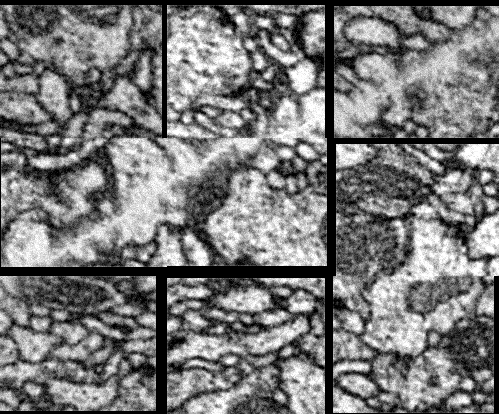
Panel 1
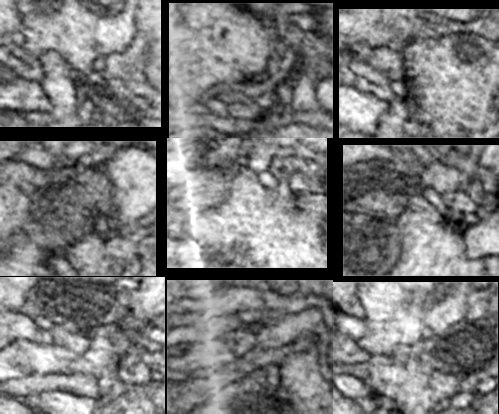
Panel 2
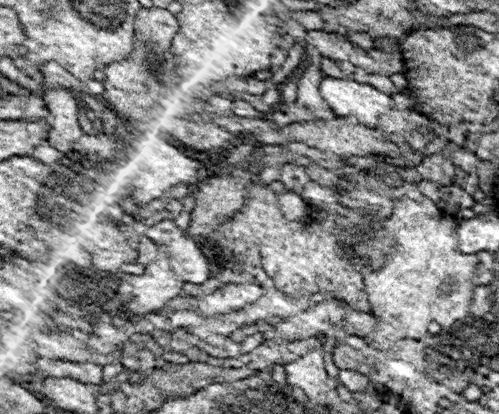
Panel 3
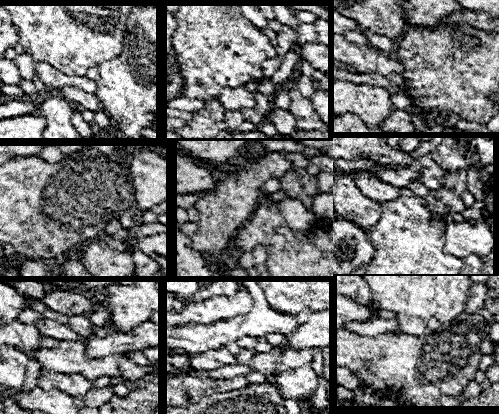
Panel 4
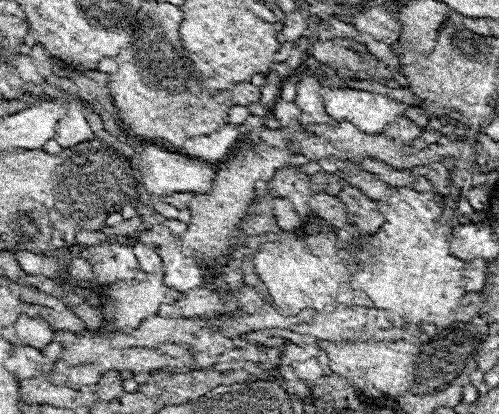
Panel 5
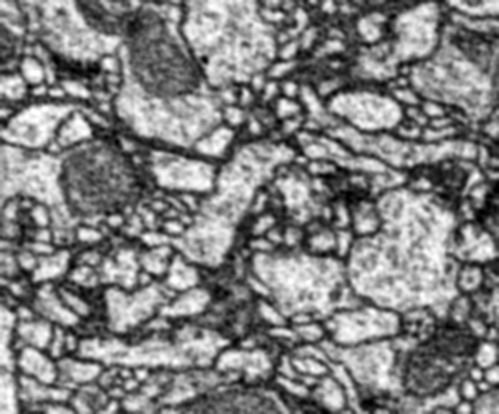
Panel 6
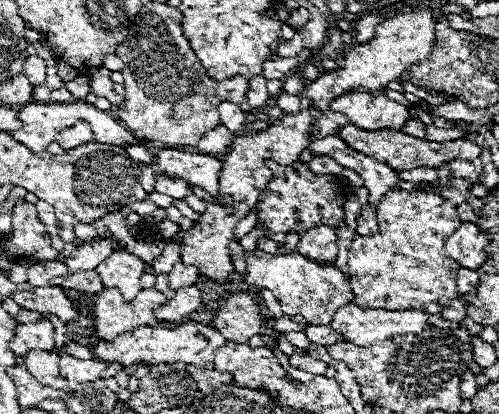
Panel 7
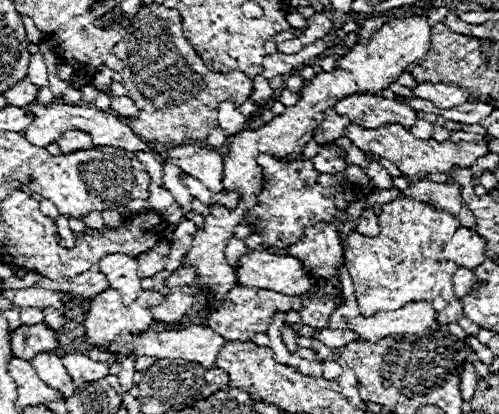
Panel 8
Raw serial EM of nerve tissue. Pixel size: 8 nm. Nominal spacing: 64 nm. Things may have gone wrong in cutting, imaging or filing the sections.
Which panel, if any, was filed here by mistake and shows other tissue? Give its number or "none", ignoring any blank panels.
none

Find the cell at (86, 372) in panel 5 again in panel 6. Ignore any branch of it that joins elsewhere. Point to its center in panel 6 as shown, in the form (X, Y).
(72, 373)

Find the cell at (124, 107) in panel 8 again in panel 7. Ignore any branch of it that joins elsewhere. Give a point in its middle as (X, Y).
(102, 86)

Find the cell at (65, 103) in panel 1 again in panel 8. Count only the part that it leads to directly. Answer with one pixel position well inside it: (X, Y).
(70, 141)

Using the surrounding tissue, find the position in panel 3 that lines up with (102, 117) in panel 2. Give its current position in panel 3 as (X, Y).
(103, 128)

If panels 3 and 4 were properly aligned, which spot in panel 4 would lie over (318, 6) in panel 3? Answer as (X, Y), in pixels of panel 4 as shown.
(309, 18)

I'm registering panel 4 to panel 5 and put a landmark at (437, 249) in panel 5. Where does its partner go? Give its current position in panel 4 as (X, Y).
(431, 247)

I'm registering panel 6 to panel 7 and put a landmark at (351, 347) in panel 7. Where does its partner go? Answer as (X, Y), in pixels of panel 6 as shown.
(351, 347)

